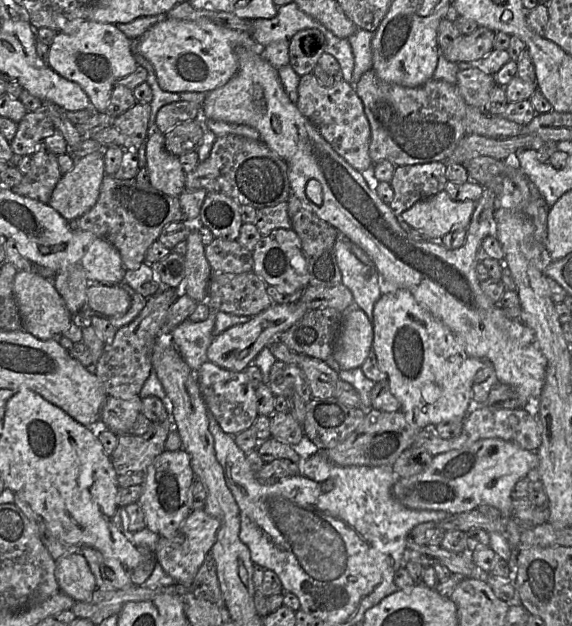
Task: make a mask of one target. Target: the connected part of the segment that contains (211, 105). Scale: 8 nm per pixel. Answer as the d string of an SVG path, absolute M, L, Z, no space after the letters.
M238 48L238 59L239 68L234 78L225 86L207 94L203 104L206 118L256 129L260 140L287 165L291 192L309 210L361 247L372 259L383 281L383 293L398 289L409 291L424 309L455 334L469 356L487 359L492 363L498 384L508 385L515 391L520 398L521 408L538 413L538 401L546 380L547 359L531 328L508 318L499 303L494 303L483 293L476 275L476 265L482 256L482 242L494 230L495 193L484 188L467 227L465 243L460 248L449 250L437 240L413 239L399 226L395 214L382 202L363 174L335 152L317 128L301 114L286 93L278 70L250 48Z

